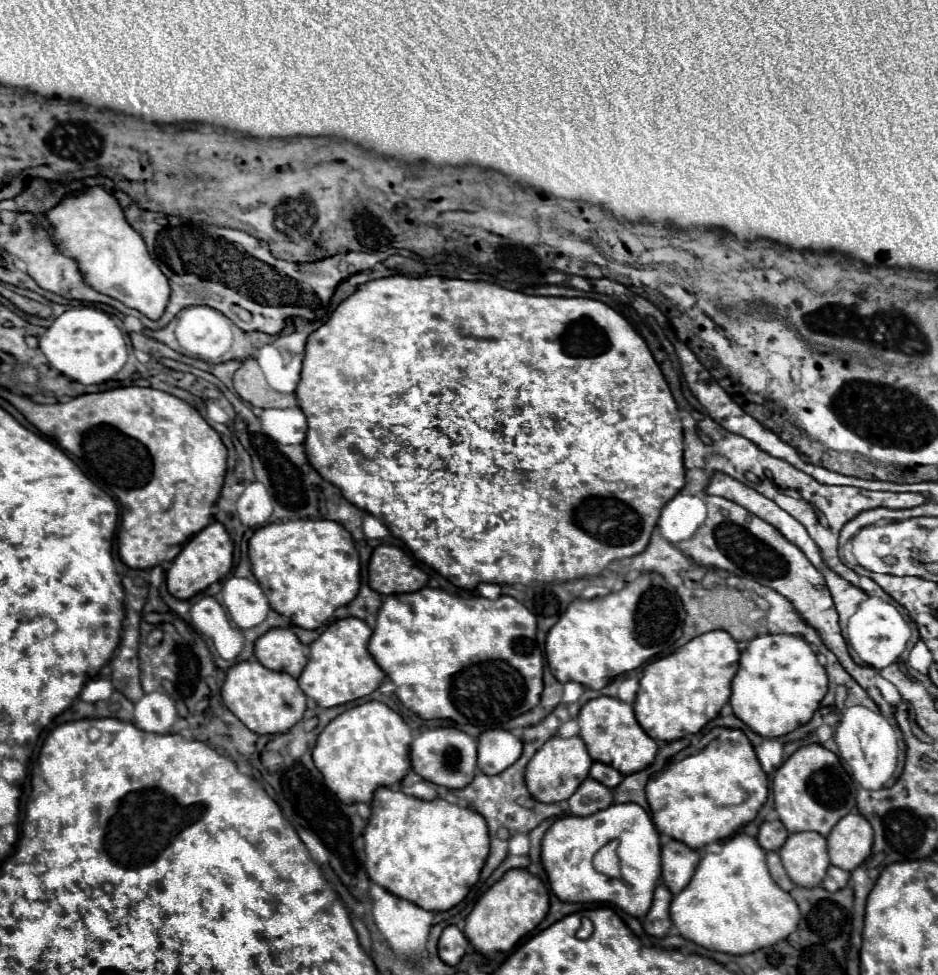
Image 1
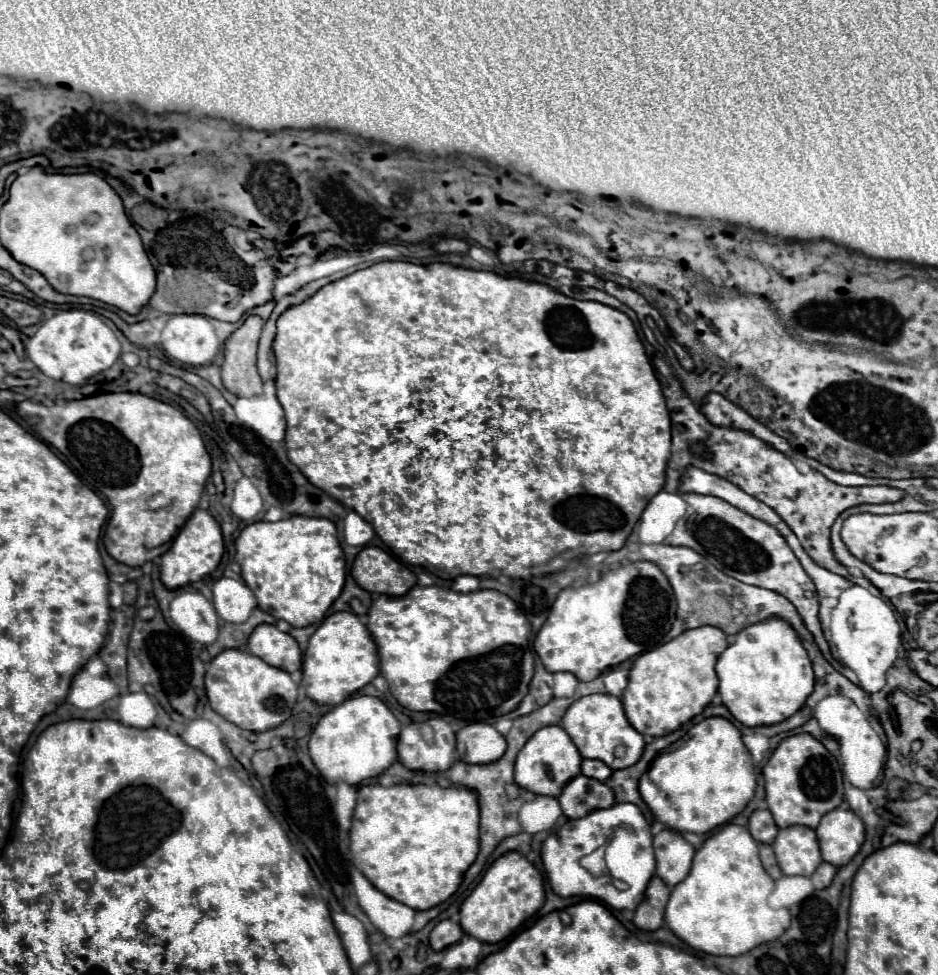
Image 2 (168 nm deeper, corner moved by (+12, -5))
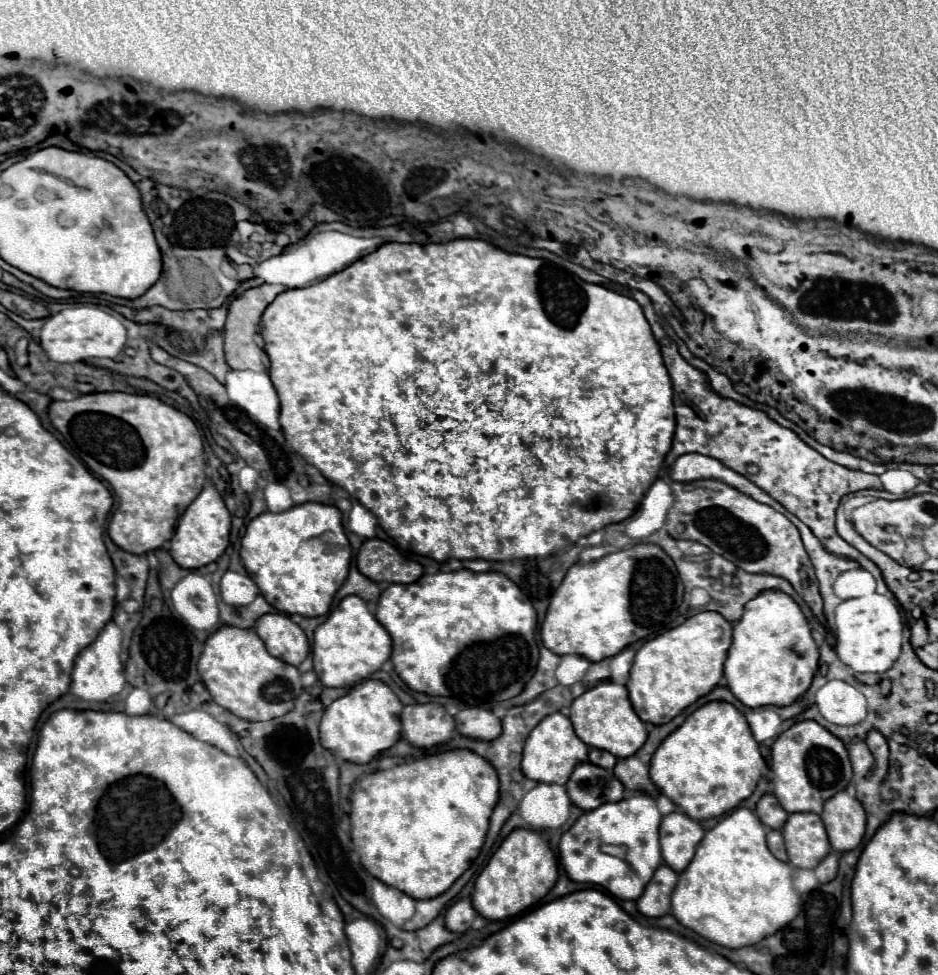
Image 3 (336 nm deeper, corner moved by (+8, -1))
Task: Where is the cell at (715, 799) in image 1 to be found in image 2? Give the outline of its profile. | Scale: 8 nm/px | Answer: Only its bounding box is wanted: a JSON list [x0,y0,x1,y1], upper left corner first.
[639,718,757,834]

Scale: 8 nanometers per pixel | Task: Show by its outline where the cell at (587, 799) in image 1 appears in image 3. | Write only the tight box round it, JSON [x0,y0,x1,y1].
[565,762,625,810]

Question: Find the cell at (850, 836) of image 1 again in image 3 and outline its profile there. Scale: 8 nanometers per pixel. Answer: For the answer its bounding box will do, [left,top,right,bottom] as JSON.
[821,792,867,852]

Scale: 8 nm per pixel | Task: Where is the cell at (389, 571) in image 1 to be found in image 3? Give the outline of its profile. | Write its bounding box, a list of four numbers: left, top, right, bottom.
[357,538,423,584]

